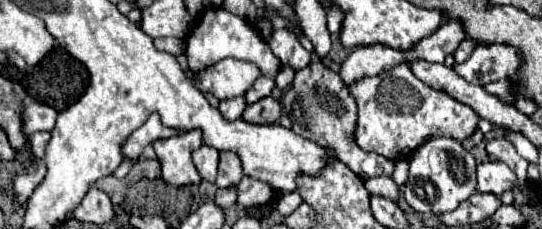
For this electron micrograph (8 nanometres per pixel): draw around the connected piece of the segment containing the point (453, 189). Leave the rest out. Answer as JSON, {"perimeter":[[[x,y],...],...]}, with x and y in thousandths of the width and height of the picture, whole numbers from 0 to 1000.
{"perimeter":[[[797,603],[756,690],[756,760],[745,821],[749,882],[771,926],[830,926],[878,838],[878,707],[838,603]]]}

